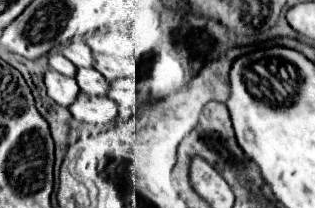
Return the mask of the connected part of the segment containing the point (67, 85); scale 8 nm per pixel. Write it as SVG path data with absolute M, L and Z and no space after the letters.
M48 70L46 76L44 76L44 82L48 82L48 96L58 102L60 106L72 106L74 104L74 98L78 98L78 84L74 78L68 78L68 76L62 76L54 70Z

